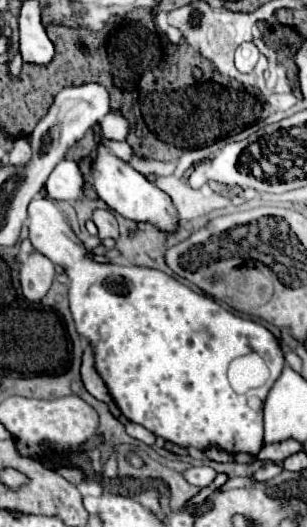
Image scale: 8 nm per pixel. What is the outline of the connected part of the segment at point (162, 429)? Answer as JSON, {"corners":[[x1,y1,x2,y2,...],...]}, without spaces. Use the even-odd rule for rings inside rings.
{"corners":[[50,198,32,200,32,204,28,206,28,228,32,246,54,264,62,266,66,276,70,278,68,296,76,330,92,344,96,370,128,420,142,424,156,436,162,436,182,448,194,446,198,450,204,450,206,446,220,446,230,454,260,452,260,448,264,446,262,406,272,384,278,380,284,368,284,354,278,346,278,340,262,324,244,320,228,312,216,300,190,290,164,272,122,264,100,264,92,260,92,252,72,232,68,220],[248,344,258,344,258,354,266,360,270,378,266,386,240,396,232,390,226,378,226,370,230,360,250,352]]}

